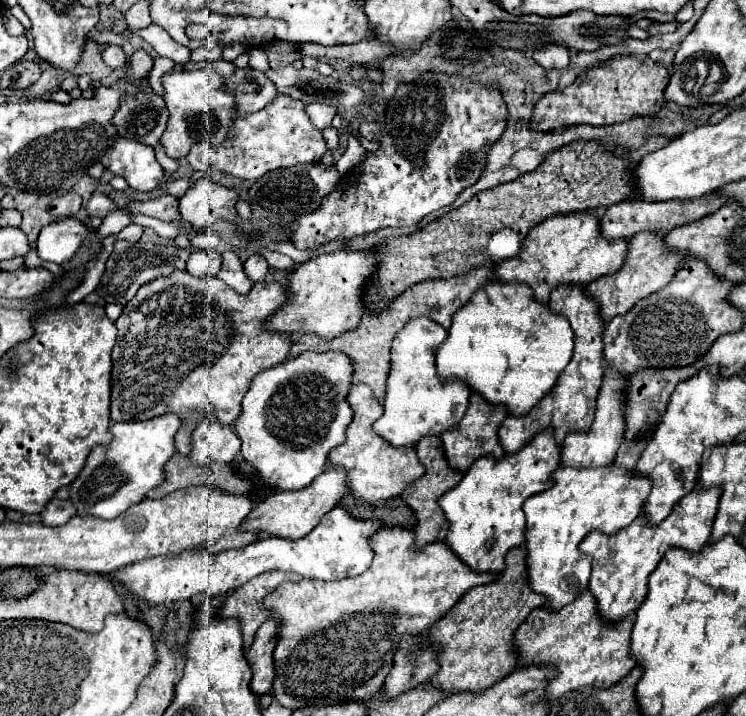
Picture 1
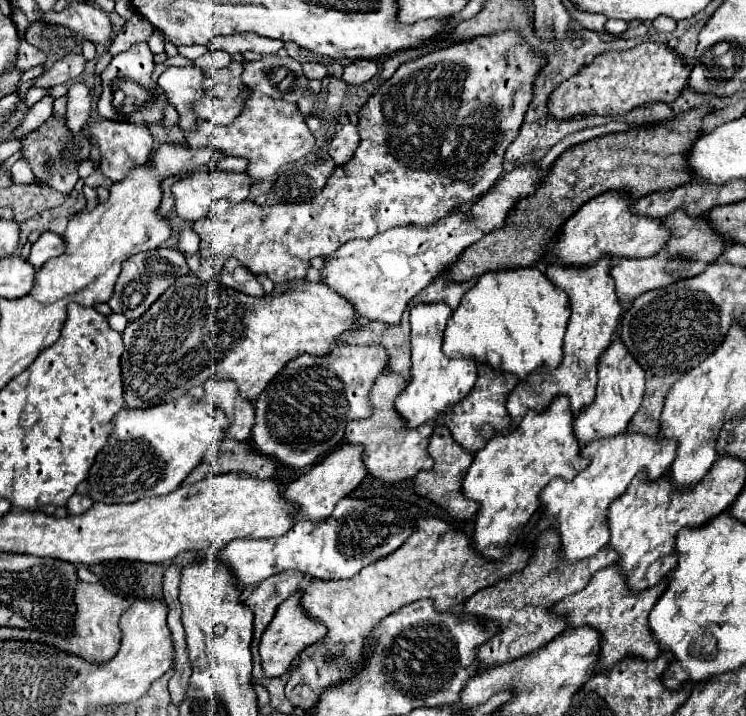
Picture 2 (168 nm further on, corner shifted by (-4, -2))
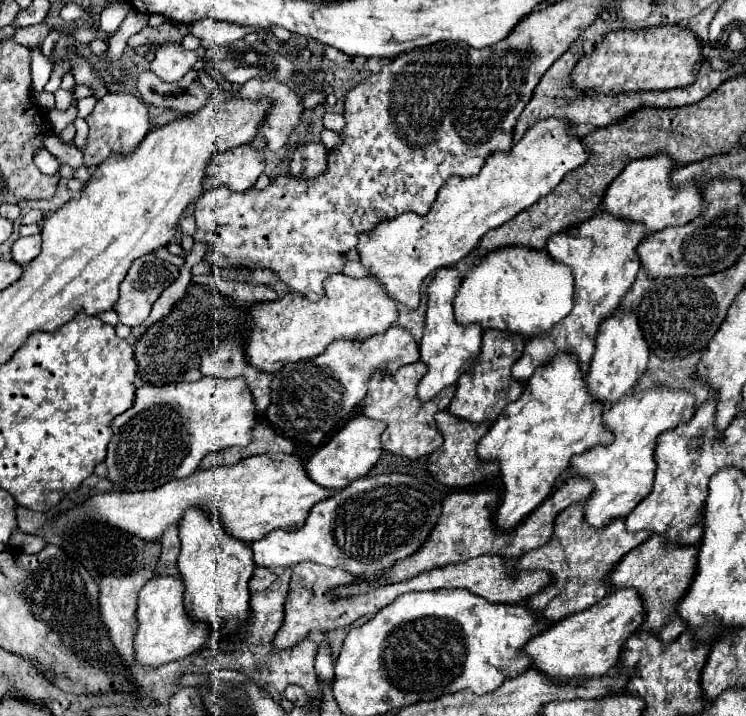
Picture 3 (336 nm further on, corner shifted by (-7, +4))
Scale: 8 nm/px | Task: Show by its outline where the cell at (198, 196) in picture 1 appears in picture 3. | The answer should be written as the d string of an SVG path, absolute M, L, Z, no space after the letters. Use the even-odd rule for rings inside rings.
M242 145L216 153L208 163L206 175L212 177L216 185L226 185L232 191L248 191L264 171L264 165L264 151Z

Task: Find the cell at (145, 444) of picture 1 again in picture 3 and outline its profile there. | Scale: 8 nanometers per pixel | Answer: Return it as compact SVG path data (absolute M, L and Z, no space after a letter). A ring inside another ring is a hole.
M202 377L200 381L170 383L170 385L144 385L136 389L134 405L118 415L112 423L112 439L108 443L108 479L126 491L146 491L156 489L172 479L182 479L194 473L200 461L218 449L232 445L248 445L252 441L252 427L258 421L258 411L254 407L252 393L246 379L222 379L222 377Z

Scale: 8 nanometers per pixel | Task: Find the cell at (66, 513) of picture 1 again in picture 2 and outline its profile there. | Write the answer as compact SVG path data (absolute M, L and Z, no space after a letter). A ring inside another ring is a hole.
M73 495L73 497L69 497L65 509L69 515L77 515L77 513L85 513L91 505L93 505L93 501L89 501L87 495Z

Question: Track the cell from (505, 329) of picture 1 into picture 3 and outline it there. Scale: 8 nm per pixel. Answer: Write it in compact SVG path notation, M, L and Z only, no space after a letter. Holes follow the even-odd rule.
M512 245L486 253L472 267L472 271L464 275L462 285L454 297L454 311L460 323L480 323L484 329L512 331L530 339L550 331L550 327L554 327L562 317L566 317L572 311L572 297L574 297L574 277L570 267L566 267L560 261L554 261L546 249Z

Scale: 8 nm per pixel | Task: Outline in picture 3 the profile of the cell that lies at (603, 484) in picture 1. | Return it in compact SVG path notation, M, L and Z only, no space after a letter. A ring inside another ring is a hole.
M650 387L648 391L632 391L620 397L610 409L604 411L604 423L614 433L614 443L596 445L570 463L574 475L582 475L594 481L594 493L584 501L586 521L594 527L604 527L614 519L626 517L650 491L656 475L654 449L656 439L668 431L686 423L694 415L694 395L670 387Z

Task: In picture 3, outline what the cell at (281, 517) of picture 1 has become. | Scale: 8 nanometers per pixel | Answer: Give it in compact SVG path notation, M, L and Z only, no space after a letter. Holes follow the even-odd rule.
M362 413L352 415L346 421L346 425L340 431L336 431L328 443L318 447L318 451L306 463L310 479L314 479L318 485L330 491L342 491L344 487L348 487L348 483L352 483L352 479L356 479L358 475L366 475L382 455L380 435L384 433L384 427L384 421L370 419Z

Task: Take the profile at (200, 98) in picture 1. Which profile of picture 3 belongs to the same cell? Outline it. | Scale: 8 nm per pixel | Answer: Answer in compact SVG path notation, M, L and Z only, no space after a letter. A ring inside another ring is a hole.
M160 43L156 47L156 57L150 63L150 71L168 83L174 83L176 79L182 79L196 61L198 55L184 49L182 43Z

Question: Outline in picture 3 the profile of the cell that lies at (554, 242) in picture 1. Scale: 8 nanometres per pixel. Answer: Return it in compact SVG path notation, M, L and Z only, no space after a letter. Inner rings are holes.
M656 153L646 159L634 159L608 187L600 211L610 211L616 217L644 223L648 231L662 231L664 227L678 227L690 223L702 213L702 187L696 183L674 185L670 181L672 171L674 161L666 153Z

